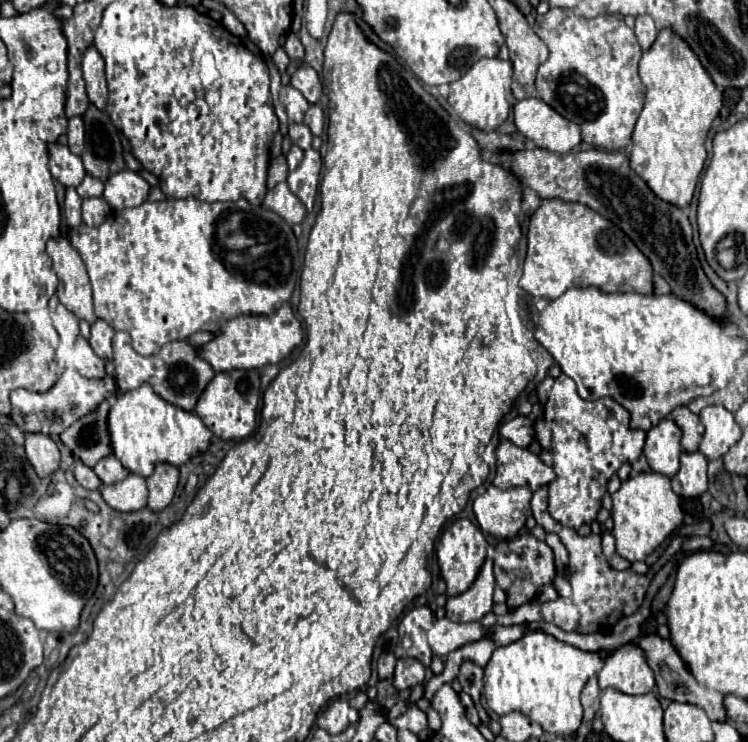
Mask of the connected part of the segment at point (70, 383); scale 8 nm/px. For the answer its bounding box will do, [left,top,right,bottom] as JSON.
[11,369,115,437]

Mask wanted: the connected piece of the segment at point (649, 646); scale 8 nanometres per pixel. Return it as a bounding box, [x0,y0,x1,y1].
[631,633,727,721]

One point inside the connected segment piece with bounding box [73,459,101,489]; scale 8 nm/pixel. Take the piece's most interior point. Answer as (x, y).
(84, 475)

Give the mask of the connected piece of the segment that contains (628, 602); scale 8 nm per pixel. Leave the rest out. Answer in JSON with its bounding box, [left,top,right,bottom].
[531,487,681,633]

